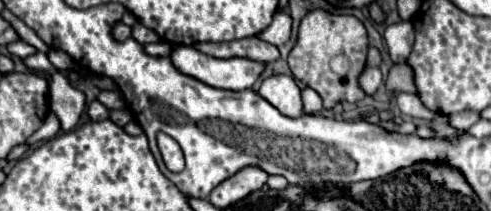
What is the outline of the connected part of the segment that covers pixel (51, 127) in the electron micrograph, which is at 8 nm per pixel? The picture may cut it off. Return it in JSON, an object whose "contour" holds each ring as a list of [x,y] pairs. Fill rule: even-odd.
{"contour":[[[49,111],[49,115],[47,115],[45,121],[43,121],[43,125],[25,141],[25,145],[27,145],[27,147],[33,147],[33,145],[37,145],[39,141],[47,141],[47,139],[55,137],[59,131],[61,131],[61,125],[59,125],[57,115],[55,115],[53,111]]]}

